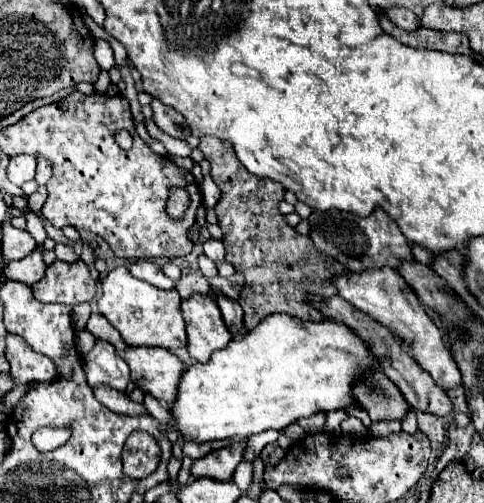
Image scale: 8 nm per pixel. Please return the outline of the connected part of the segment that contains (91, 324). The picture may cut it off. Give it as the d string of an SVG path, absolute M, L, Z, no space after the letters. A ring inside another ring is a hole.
M93 313L91 317L89 317L89 321L87 321L87 325L85 325L85 329L89 331L89 333L93 333L97 339L103 339L103 341L109 341L117 351L125 351L125 349L129 349L127 347L127 343L123 343L123 339L121 339L121 335L99 315L99 313Z

